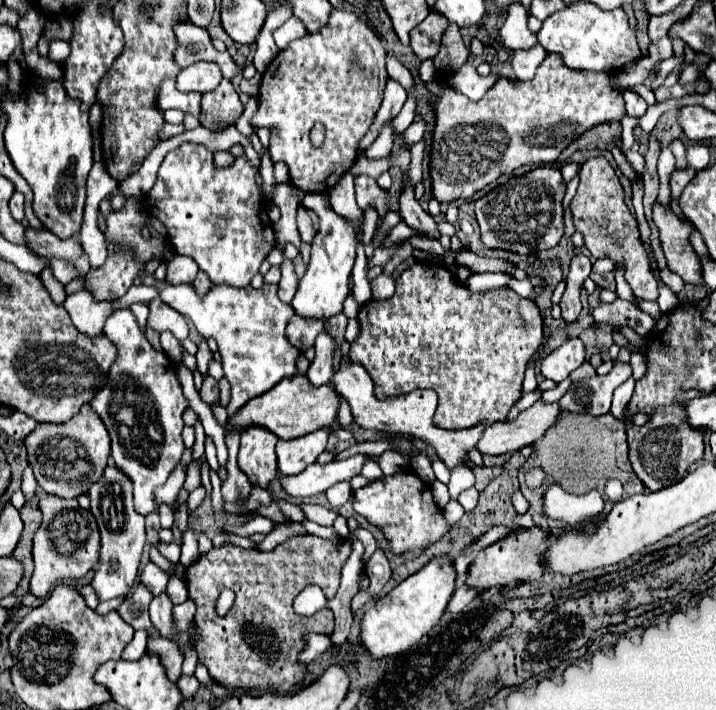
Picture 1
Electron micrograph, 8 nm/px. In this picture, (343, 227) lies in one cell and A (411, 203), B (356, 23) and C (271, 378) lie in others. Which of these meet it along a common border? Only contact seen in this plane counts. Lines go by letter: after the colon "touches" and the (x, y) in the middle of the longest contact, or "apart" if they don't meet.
A: apart
B: touches (318, 192)
C: touches (293, 308)

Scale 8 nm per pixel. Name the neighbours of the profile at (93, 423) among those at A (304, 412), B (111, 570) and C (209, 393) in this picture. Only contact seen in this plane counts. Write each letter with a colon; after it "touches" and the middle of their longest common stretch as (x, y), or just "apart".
A: apart
B: touches (100, 477)
C: apart

